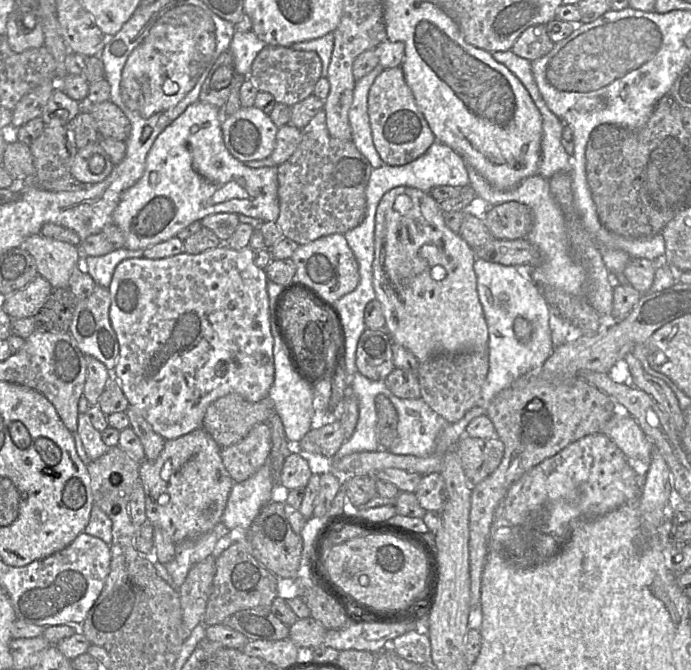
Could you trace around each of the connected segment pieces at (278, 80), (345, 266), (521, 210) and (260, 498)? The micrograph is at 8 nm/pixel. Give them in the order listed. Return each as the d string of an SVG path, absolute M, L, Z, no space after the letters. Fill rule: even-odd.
M266 45L254 59L249 79L259 91L270 93L277 103L293 106L313 94L321 76L322 63L315 52Z
M332 234L299 245L291 259L297 268L293 280L304 283L329 301L336 302L359 284L359 265L343 234Z
M517 202L491 206L482 221L497 239L525 239L533 224L531 210Z
M266 463L247 480L233 485L221 521L229 530L235 527L248 530L262 508L270 502L274 487L273 469L270 463Z

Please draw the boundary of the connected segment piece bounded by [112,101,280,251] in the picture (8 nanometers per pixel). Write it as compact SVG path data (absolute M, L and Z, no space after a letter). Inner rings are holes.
M197 101L190 104L158 135L147 155L142 177L122 194L112 215L113 224L124 236L126 249L144 251L175 237L192 222L215 213L231 212L263 222L276 222L280 213L277 167L250 168L235 158L223 139L222 122L226 117L224 107L219 109L212 104Z

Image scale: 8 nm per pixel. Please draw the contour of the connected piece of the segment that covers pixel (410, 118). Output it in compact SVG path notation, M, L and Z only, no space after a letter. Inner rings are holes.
M401 66L384 69L376 77L368 94L368 114L374 146L386 165L406 165L437 141L416 104Z

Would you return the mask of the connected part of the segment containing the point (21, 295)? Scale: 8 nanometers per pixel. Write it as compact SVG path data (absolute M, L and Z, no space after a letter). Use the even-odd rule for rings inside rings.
M41 275L24 288L6 296L2 309L12 318L34 317L49 298L53 287Z

